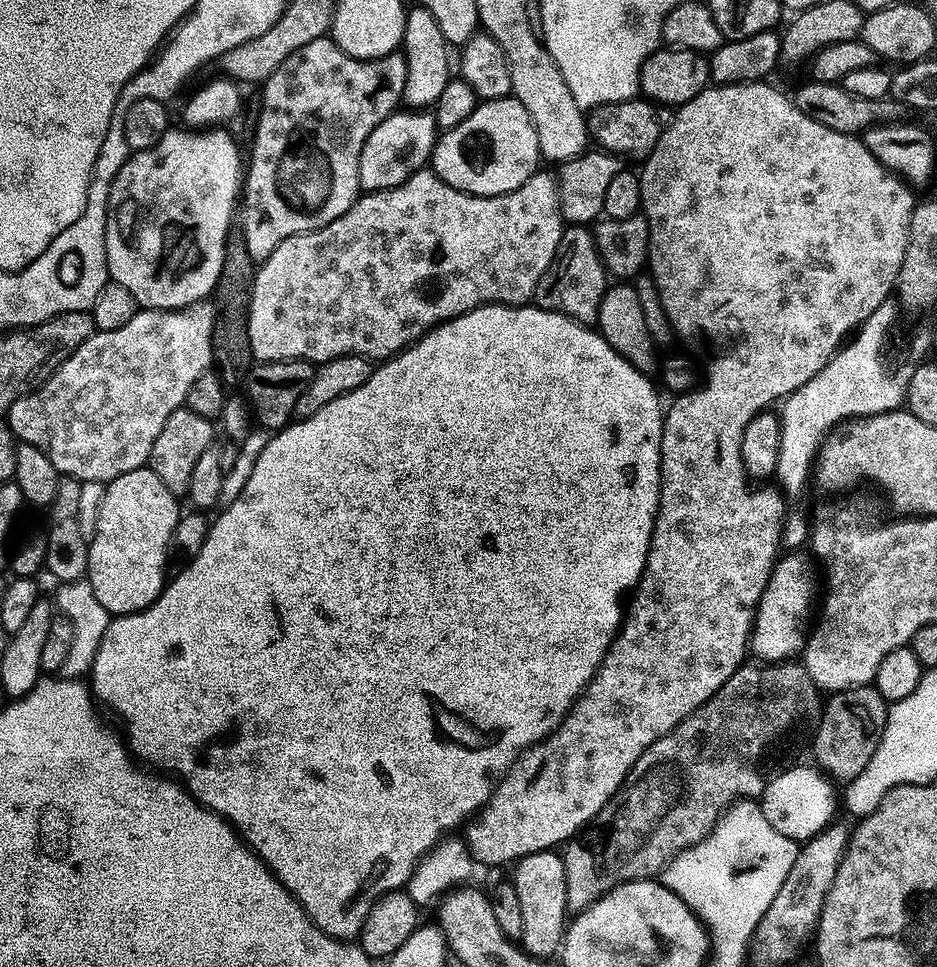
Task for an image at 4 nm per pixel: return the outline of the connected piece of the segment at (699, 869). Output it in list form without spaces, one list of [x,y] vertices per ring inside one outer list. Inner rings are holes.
[[[741,800],[722,815],[709,837],[664,870],[662,883],[700,920],[716,913],[716,936],[711,944],[752,946],[760,922],[777,901],[801,849],[772,826],[759,801]]]

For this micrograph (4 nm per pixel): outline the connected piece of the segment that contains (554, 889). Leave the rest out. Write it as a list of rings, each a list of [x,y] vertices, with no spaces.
[[[555,851],[540,853],[526,857],[517,863],[516,876],[512,883],[520,898],[522,911],[522,928],[520,940],[523,945],[530,943],[542,944],[546,936],[552,936],[553,945],[563,943],[564,934],[568,925],[566,910],[568,902],[568,872],[565,859]]]

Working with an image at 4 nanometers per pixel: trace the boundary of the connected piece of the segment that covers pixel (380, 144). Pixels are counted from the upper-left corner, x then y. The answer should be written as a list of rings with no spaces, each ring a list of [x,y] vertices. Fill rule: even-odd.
[[[428,110],[397,111],[370,134],[360,159],[360,186],[365,193],[391,192],[407,184],[411,176],[429,167],[438,143],[438,120]]]

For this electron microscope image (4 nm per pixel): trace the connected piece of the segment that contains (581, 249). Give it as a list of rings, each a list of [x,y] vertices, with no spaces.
[[[580,240],[572,248],[572,253],[561,262],[557,268],[546,271],[540,277],[536,286],[535,303],[548,312],[557,312],[567,316],[576,323],[592,326],[599,321],[600,307],[604,297],[610,291],[610,273],[604,266],[604,261],[599,252],[591,243]]]

